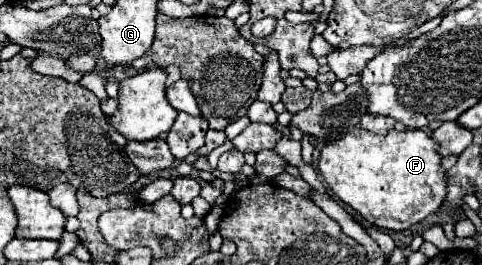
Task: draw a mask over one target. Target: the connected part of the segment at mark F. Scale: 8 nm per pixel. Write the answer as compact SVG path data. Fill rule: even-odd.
M355 127L347 135L339 137L337 141L325 145L319 155L319 173L325 181L325 185L353 211L361 215L367 223L379 229L391 229L391 231L403 231L411 225L423 221L427 215L435 213L445 195L447 195L447 179L445 171L441 171L441 157L437 153L437 147L433 137L425 131L389 131L387 135L373 135L371 131L365 131L361 127Z

